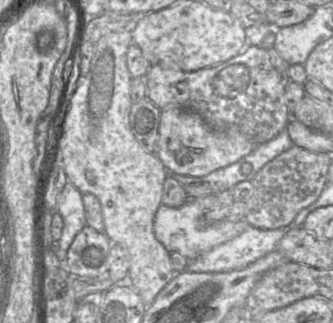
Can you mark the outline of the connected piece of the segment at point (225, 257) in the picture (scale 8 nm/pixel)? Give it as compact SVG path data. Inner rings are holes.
M215 195L187 199L180 207L161 204L155 214L153 230L166 250L182 254L189 262L186 271L196 273L220 273L241 270L276 249L288 228L265 230L251 227L245 221L222 220L204 225L204 213L212 207Z

